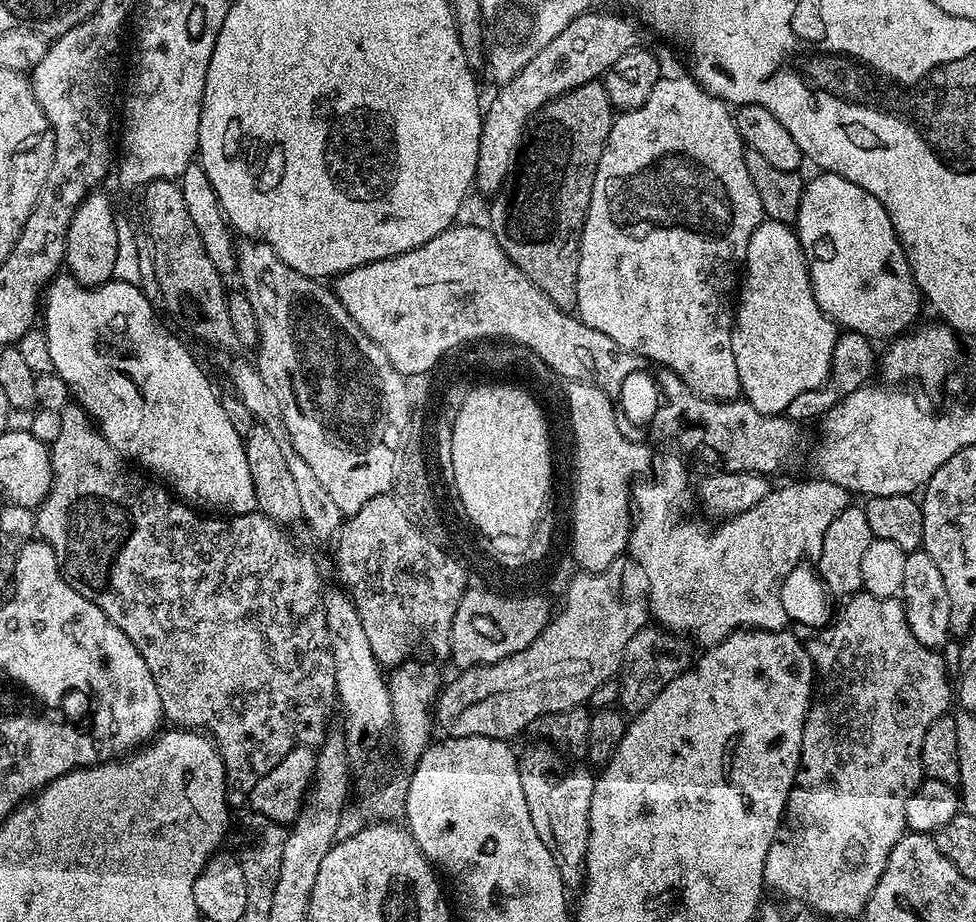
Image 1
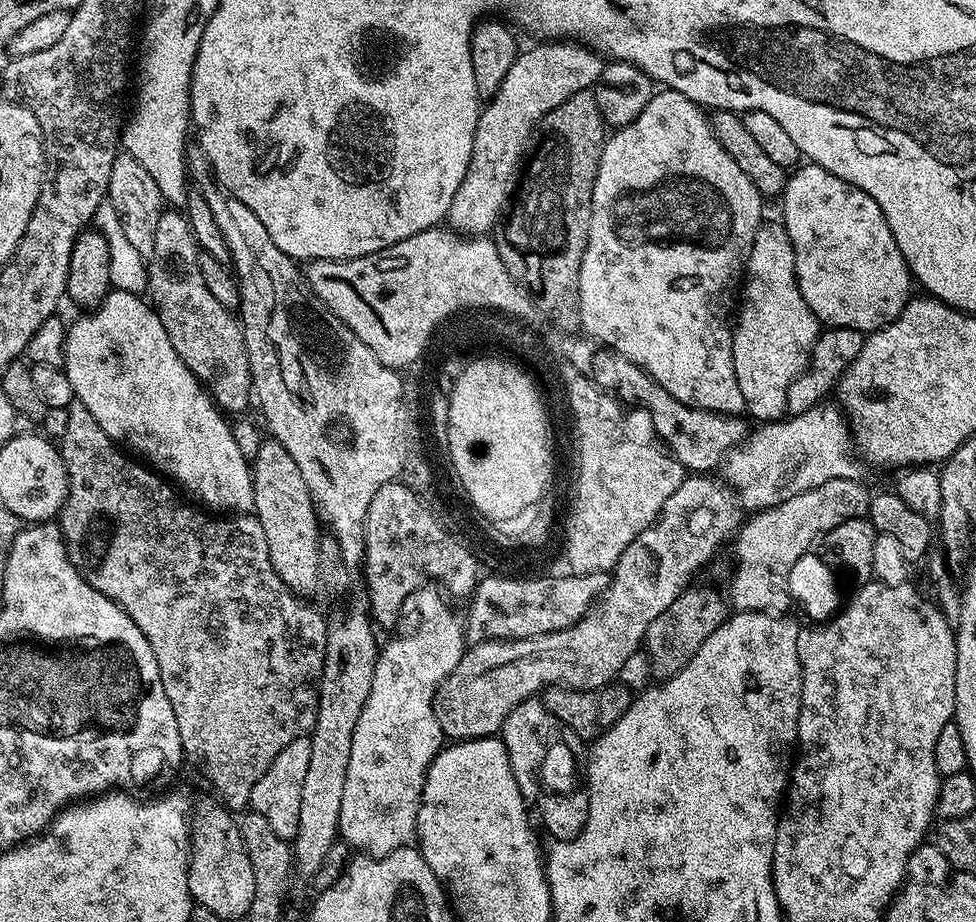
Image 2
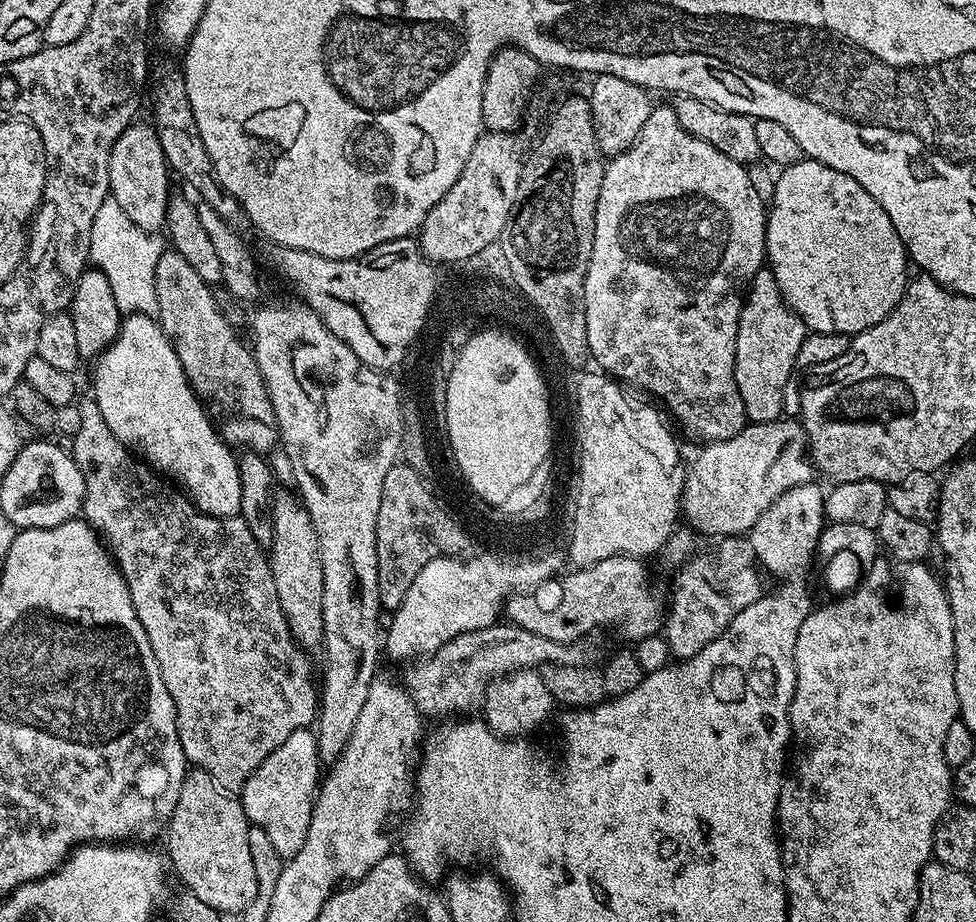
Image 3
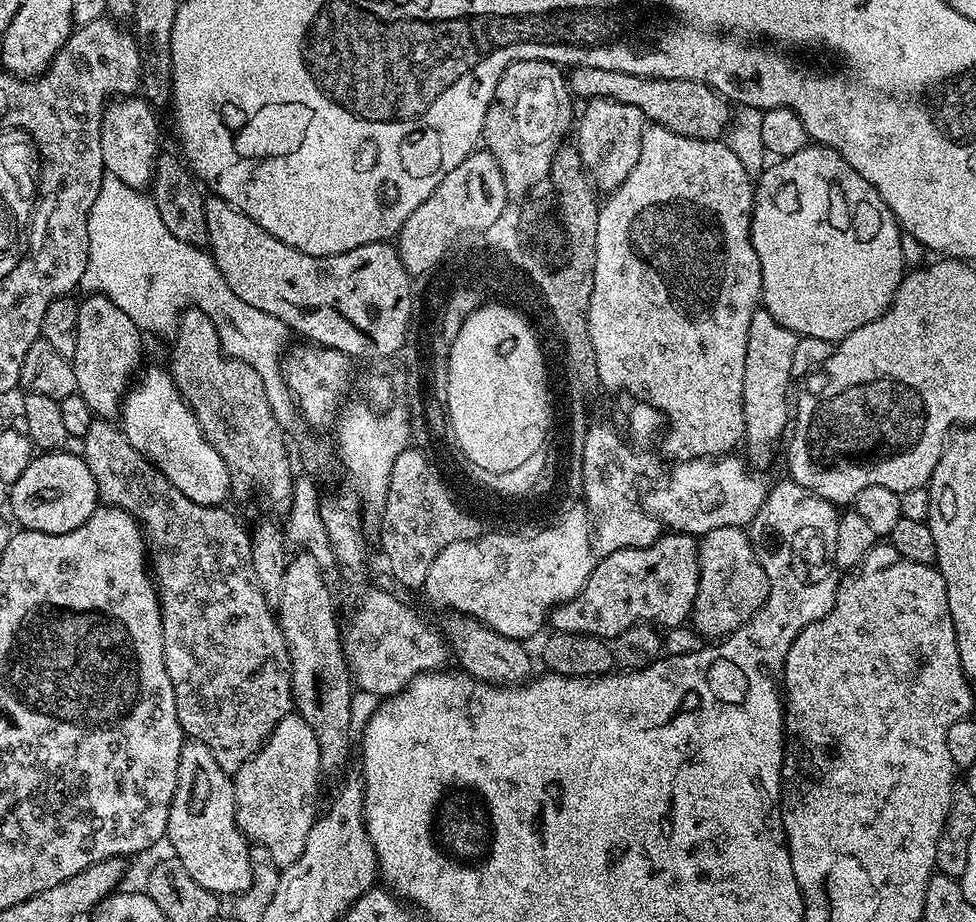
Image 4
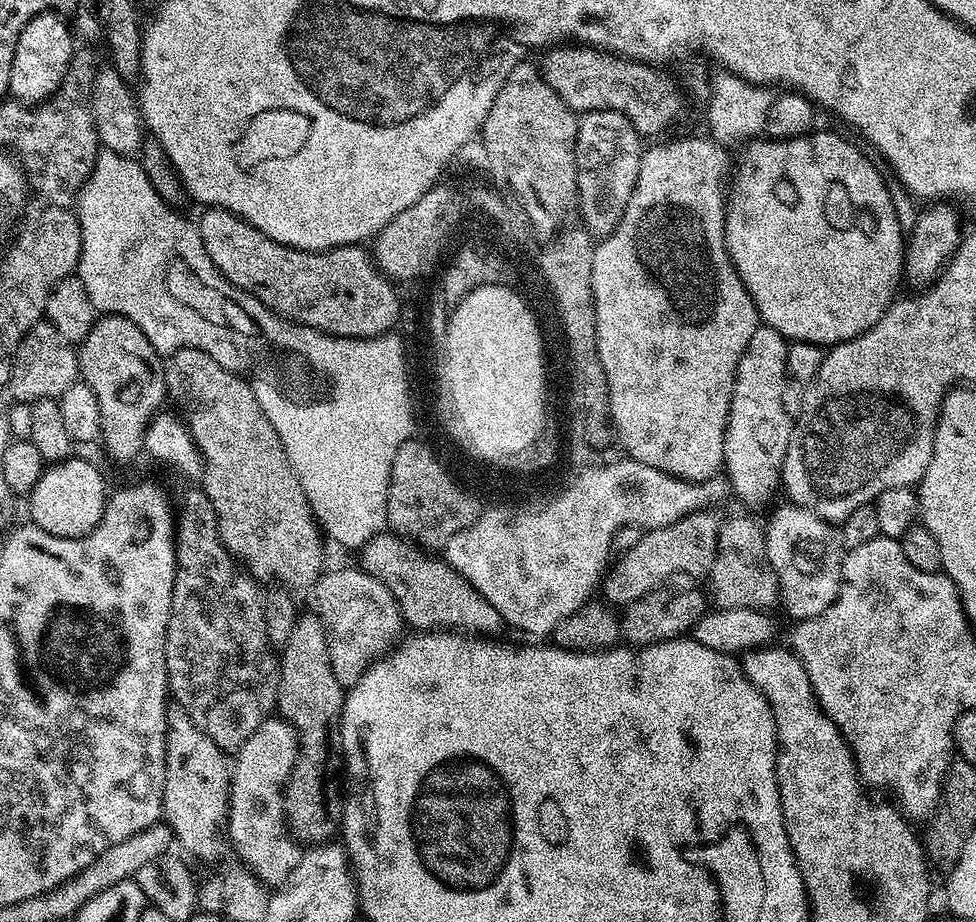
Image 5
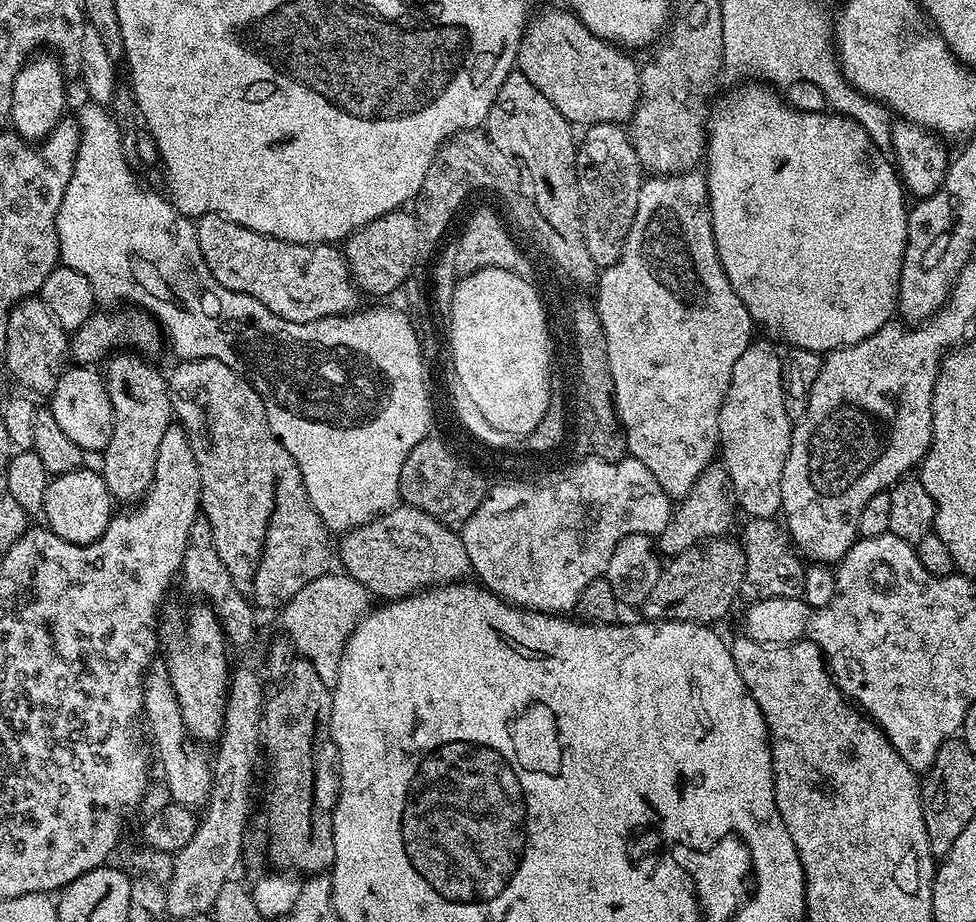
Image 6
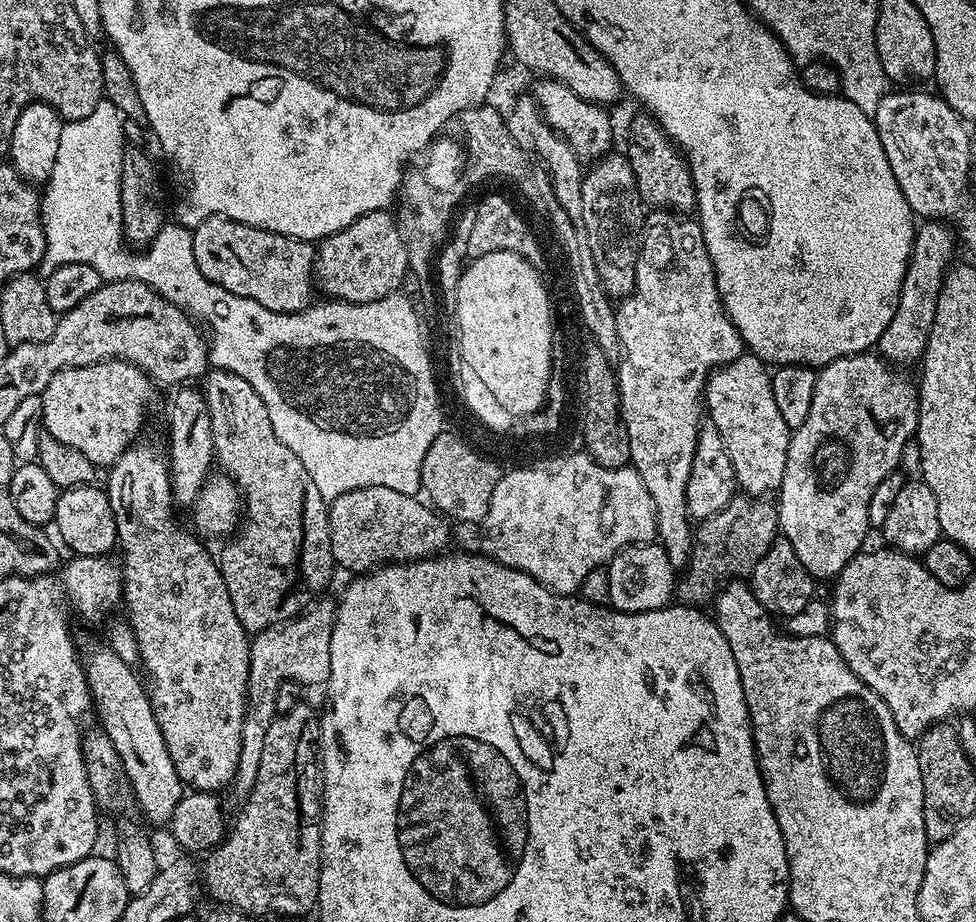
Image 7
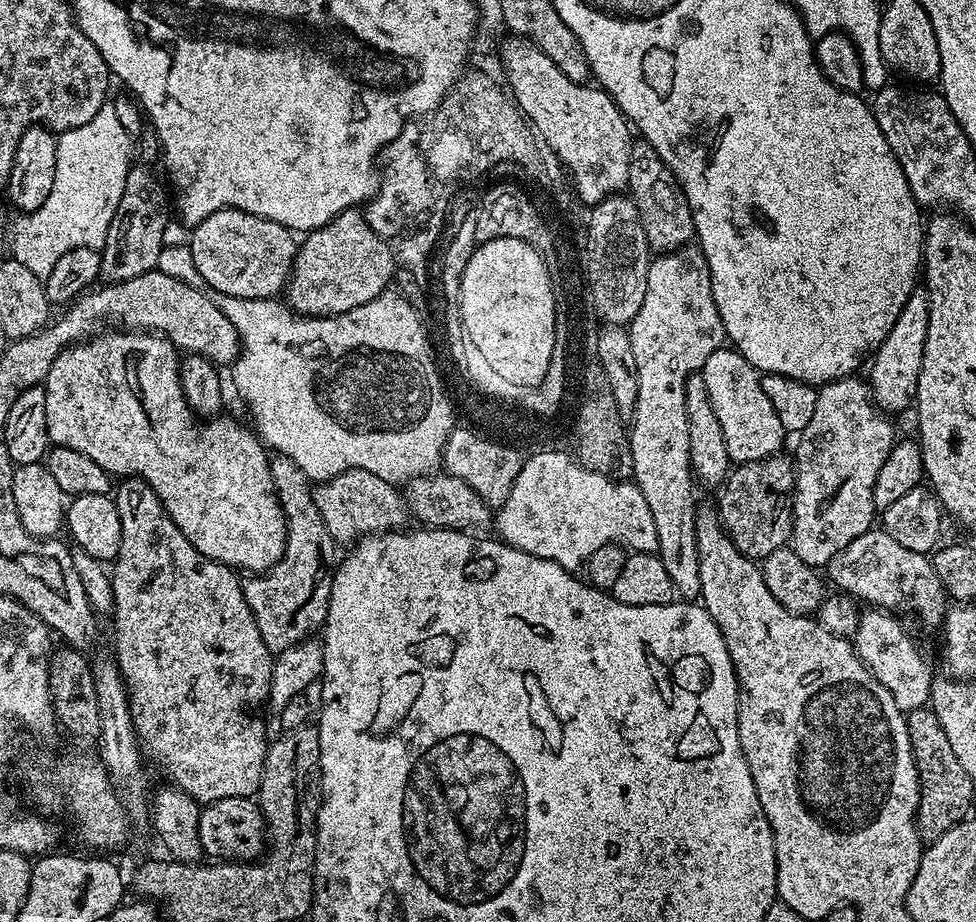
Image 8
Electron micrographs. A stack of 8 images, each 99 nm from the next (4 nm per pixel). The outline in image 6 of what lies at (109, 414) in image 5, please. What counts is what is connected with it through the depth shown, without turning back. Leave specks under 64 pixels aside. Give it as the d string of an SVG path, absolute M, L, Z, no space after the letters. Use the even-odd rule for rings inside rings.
M120 350L107 361L108 369L102 372L112 407L112 437L102 453L102 475L116 502L143 500L152 486L154 462L158 462L162 434L166 434L166 430L174 423L165 373L160 373L154 365L144 360L147 359L143 355Z

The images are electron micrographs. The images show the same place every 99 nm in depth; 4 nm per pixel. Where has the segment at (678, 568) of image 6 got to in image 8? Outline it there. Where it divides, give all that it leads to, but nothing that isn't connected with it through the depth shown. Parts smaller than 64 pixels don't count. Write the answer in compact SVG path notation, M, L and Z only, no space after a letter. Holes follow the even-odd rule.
M784 454L767 456L754 464L733 467L722 485L718 511L722 523L734 537L740 551L757 562L774 550L785 547L792 538L792 497L796 486L794 464Z

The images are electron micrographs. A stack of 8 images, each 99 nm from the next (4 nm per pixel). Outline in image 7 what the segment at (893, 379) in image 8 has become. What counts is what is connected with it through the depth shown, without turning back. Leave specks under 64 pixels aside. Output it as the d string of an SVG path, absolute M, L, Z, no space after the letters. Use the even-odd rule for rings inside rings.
M924 222L917 227L906 274L902 278L898 310L894 310L894 318L890 318L890 326L882 330L882 338L878 345L879 355L893 366L912 364L915 360L917 363L926 350L926 342L934 326L934 314L938 310L938 294L944 285L944 276L953 263L952 251L957 244L953 229L951 228L951 232L947 227L949 225L944 222Z

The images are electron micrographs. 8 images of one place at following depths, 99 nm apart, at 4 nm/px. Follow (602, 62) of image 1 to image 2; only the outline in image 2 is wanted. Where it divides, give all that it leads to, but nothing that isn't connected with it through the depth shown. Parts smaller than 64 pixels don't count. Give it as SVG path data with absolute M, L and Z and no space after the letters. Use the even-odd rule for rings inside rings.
M536 42L529 52L521 51L517 55L510 74L502 80L502 86L483 105L480 121L474 130L470 166L446 217L451 231L465 238L480 238L499 225L500 217L514 195L526 149L541 120L550 114L550 110L562 106L566 98L589 91L599 80L604 66L600 53L575 42Z

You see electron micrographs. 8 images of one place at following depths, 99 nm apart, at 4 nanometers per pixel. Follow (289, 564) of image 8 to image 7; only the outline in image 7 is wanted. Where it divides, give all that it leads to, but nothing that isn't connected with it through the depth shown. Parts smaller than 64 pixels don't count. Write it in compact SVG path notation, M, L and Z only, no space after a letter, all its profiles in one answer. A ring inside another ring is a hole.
M212 370L203 377L202 391L210 410L215 463L218 468L220 464L219 471L231 479L242 497L242 519L238 525L240 537L229 539L229 544L218 555L220 573L226 582L226 590L230 590L230 602L234 602L238 622L242 622L248 633L255 634L293 620L331 582L334 561L328 525L329 501L318 494L318 486L314 486L310 474L306 474L306 466L298 462L298 454L274 434L272 412L246 378L238 378L233 372Z

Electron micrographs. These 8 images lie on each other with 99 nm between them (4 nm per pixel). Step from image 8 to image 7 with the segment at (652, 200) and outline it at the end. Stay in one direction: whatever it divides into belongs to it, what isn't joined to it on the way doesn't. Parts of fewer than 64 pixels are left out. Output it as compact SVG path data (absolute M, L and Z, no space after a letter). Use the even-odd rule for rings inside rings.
M651 115L636 116L628 128L626 155L645 205L677 214L696 212L696 187L684 153L673 144Z

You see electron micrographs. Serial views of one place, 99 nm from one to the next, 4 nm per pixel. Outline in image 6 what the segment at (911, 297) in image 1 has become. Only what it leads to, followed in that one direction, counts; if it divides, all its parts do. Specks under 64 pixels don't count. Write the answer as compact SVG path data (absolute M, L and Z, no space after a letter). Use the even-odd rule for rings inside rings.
M768 86L760 87L764 88L740 88L730 93L717 108L715 105L706 129L708 201L718 258L722 262L722 270L726 270L726 278L730 278L730 286L734 286L734 294L738 294L746 310L750 310L753 325L760 327L761 324L773 341L785 340L785 345L827 354L846 344L857 344L870 338L870 334L897 315L896 299L906 250L909 210L909 205L904 204L905 187L901 184L897 167L878 146L874 146L870 136L856 122L837 116L831 110L818 114L799 112L784 103L779 91Z

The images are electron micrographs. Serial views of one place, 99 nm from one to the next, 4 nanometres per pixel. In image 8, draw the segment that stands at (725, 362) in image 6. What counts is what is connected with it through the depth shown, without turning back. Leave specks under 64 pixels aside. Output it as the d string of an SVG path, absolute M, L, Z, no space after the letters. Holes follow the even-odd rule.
M685 246L678 248L675 252L666 252L657 255L649 263L646 298L642 298L642 306L638 310L638 314L634 314L632 323L627 325L626 334L630 338L630 346L634 354L634 366L638 374L638 402L636 403L634 414L630 418L630 431L628 434L630 450L632 451L631 479L634 481L636 487L640 489L642 498L646 498L646 506L650 506L650 514L654 514L654 530L658 530L658 555L662 566L666 566L666 574L670 574L670 582L672 583L675 595L683 598L685 601L692 602L700 594L700 563L698 562L698 542L696 541L696 513L698 511L698 503L696 504L695 498L692 497L692 476L694 477L694 470L690 465L690 430L686 422L686 380L689 376L699 373L703 369L706 358L710 358L710 354L714 354L714 350L725 347L726 344L722 318L714 306L710 270L708 269L708 263L706 262L704 253L700 251L699 247Z

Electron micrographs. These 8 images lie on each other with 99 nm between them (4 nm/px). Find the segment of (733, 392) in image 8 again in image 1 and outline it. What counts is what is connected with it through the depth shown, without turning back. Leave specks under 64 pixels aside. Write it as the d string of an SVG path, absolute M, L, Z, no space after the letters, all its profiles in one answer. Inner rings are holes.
M761 220L754 234L750 234L750 242L746 246L742 283L738 288L732 321L734 363L738 365L738 382L743 399L754 406L758 414L778 416L787 413L790 402L794 402L798 394L806 394L806 390L814 390L824 384L837 335L838 326L820 309L814 298L808 260L795 231L777 220Z

